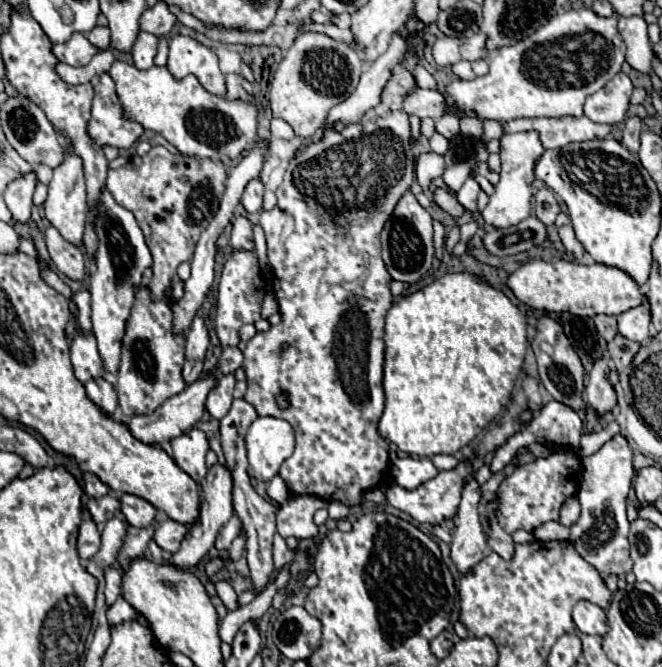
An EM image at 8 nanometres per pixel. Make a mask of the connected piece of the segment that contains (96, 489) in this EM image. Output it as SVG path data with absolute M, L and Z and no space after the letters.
M84 474L84 492L90 498L102 498L104 494L108 494L108 486L100 482L100 478L96 478L94 474Z

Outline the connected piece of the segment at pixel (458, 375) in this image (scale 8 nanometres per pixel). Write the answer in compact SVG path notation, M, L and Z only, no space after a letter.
M466 272L446 274L394 304L386 314L384 342L386 406L378 432L402 452L428 458L458 452L478 438L500 410L506 408L512 398L512 388L522 374L528 346L526 318L520 310L502 292Z

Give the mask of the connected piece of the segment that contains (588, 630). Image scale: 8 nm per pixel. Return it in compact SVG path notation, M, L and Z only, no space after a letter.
M578 602L572 610L572 620L576 624L576 628L582 634L596 634L596 636L604 636L608 632L608 624L606 624L606 614L600 606L590 604L590 602Z

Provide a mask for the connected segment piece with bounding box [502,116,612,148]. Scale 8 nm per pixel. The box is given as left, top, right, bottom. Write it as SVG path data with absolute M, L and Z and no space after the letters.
M562 116L562 118L520 118L502 122L506 132L536 130L544 148L562 148L570 142L606 138L612 130L610 124L596 124L586 116Z

